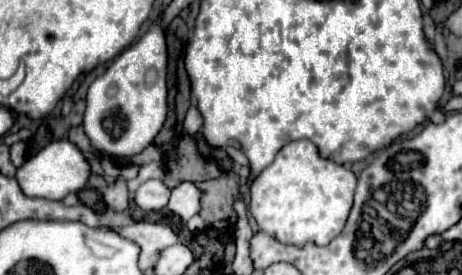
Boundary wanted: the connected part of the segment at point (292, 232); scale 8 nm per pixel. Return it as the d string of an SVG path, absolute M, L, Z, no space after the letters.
M309 139L291 141L277 153L275 161L253 179L249 211L259 229L281 243L303 247L307 241L315 241L317 245L327 245L345 227L353 207L355 185L355 173L345 165L321 157L315 143L309 143Z

